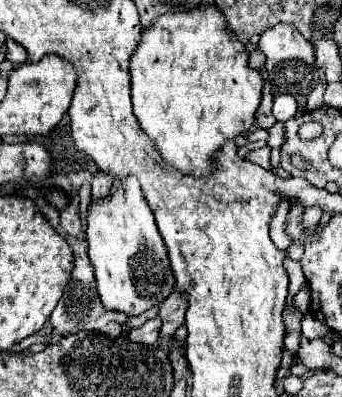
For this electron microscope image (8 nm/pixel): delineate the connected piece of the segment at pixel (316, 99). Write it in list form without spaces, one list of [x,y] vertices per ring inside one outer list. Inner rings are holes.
[[[323,82],[313,84],[313,86],[311,86],[311,92],[309,92],[309,96],[307,96],[307,108],[313,110],[313,108],[323,106],[323,94],[325,94],[325,84],[323,84]]]

